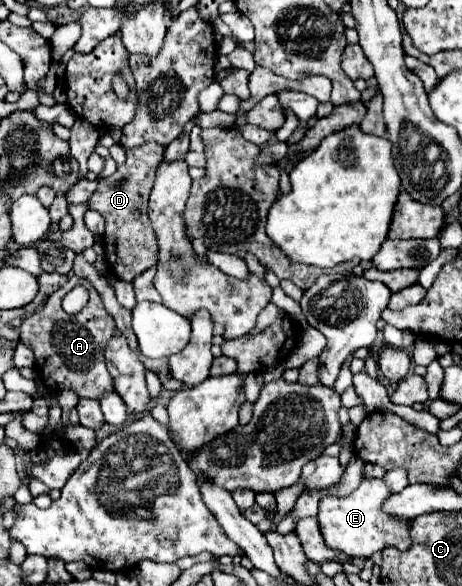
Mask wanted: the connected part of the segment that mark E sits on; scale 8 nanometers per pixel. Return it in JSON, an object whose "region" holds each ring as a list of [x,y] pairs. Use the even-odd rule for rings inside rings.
{"region":[[[365,478],[359,488],[345,496],[323,496],[319,502],[319,526],[325,538],[325,544],[357,558],[371,558],[375,552],[381,552],[389,546],[397,550],[409,550],[411,536],[409,536],[409,518],[397,518],[383,514],[383,504],[391,496],[391,488],[385,480],[371,480]]]}

